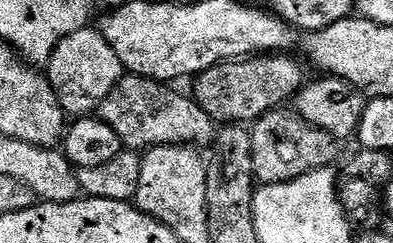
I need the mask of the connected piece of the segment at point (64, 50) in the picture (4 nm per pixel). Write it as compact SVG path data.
M88 26L69 34L55 47L45 65L45 75L61 102L64 113L79 118L98 109L103 99L114 90L125 75L122 62L113 54L113 46L103 33Z

